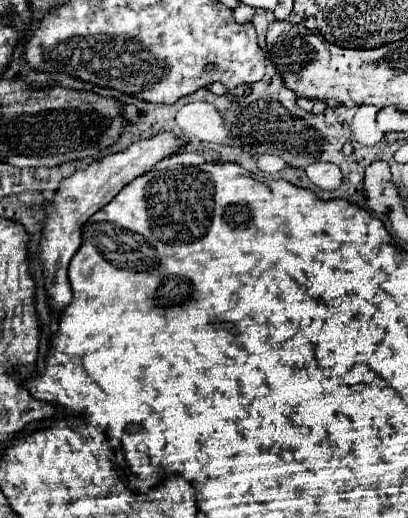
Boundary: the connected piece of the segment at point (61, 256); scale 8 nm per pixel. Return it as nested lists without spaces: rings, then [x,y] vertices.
[[[157,134],[149,140],[139,140],[121,152],[107,154],[105,158],[89,164],[89,168],[85,168],[85,170],[71,174],[69,178],[65,178],[59,184],[55,198],[45,206],[47,220],[43,226],[43,238],[41,238],[41,250],[39,250],[39,258],[41,258],[43,270],[45,270],[45,288],[51,298],[53,310],[59,312],[71,302],[67,266],[69,266],[69,260],[73,258],[73,254],[77,252],[77,248],[81,246],[81,226],[97,210],[101,210],[107,202],[111,202],[125,184],[129,184],[133,178],[151,170],[159,160],[175,154],[175,150],[181,144],[183,142],[179,138],[175,138],[173,134]]]

